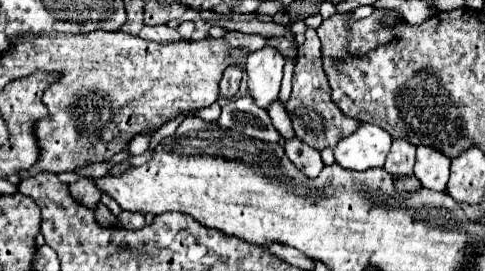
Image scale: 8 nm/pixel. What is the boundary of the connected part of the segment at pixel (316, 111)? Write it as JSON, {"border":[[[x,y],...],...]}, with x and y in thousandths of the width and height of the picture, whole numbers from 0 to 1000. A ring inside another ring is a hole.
{"border":[[[633,107],[629,122],[629,159],[616,173],[616,210],[612,210],[612,247],[604,277],[604,336],[600,358],[588,387],[600,446],[608,498],[649,542],[649,550],[670,550],[670,542],[691,542],[707,506],[724,498],[744,454],[736,439],[724,439],[707,424],[707,410],[682,373],[682,328],[674,306],[674,277],[666,262],[666,225],[662,225],[662,151],[649,122],[649,107]]]}

